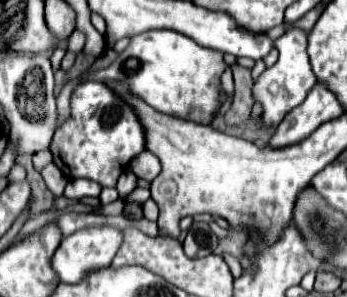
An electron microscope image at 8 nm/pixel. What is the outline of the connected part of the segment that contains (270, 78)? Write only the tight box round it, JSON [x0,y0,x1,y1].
[253,28,317,128]

